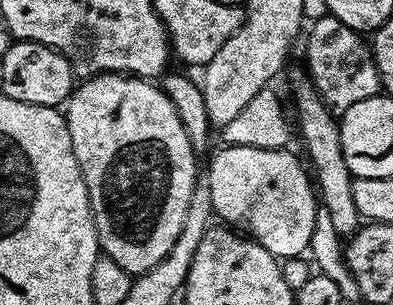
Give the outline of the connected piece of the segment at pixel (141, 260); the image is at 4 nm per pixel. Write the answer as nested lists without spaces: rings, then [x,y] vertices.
[[[115,72],[82,79],[74,87],[72,96],[64,105],[63,115],[71,134],[71,146],[75,150],[75,158],[79,162],[87,186],[89,205],[97,227],[97,243],[100,251],[104,255],[110,256],[115,262],[119,262],[119,266],[123,266],[123,270],[127,270],[130,276],[139,277],[147,270],[151,270],[151,266],[159,266],[159,262],[163,262],[163,258],[167,258],[167,250],[171,250],[171,246],[175,246],[175,238],[179,238],[179,230],[183,230],[183,218],[187,216],[187,206],[191,202],[193,187],[199,179],[199,173],[197,173],[198,157],[187,138],[187,130],[183,130],[183,122],[179,122],[179,114],[175,114],[175,106],[171,106],[167,94],[162,92],[156,83],[140,76]]]

